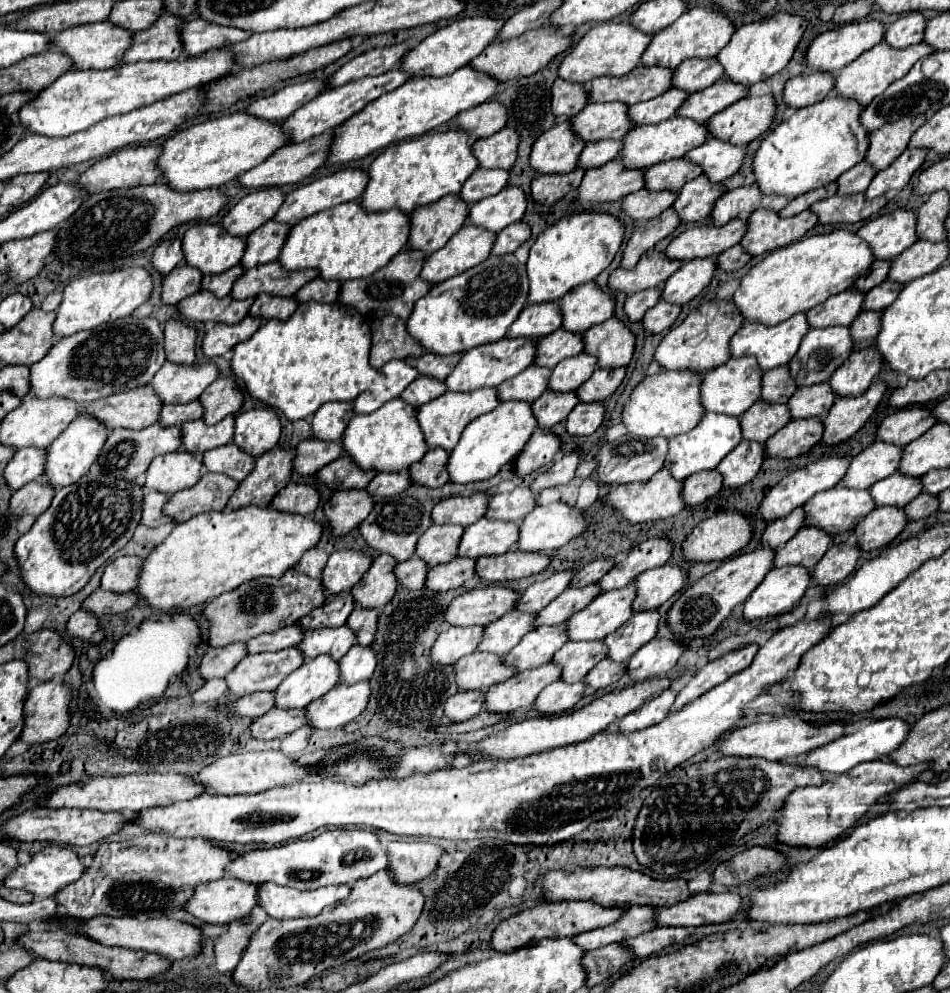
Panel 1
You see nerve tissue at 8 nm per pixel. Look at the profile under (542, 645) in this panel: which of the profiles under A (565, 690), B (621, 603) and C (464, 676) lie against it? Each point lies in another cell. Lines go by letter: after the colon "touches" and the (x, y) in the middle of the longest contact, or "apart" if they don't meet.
A: apart
B: touches (564, 631)
C: touches (508, 665)

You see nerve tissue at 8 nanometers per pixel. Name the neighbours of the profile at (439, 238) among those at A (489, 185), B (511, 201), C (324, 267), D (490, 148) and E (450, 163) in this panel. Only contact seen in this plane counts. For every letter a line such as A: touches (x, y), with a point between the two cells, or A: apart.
A: touches (463, 200)
B: touches (467, 214)
C: touches (408, 232)
D: apart
E: touches (433, 201)

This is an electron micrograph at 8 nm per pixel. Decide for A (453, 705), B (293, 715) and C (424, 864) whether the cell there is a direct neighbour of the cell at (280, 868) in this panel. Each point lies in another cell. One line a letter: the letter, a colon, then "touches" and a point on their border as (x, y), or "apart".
A: apart
B: apart
C: touches (387, 855)

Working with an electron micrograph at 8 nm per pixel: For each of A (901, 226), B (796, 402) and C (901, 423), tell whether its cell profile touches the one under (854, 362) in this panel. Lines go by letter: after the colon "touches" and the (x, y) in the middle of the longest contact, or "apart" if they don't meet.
A: apart
B: touches (832, 389)
C: apart

